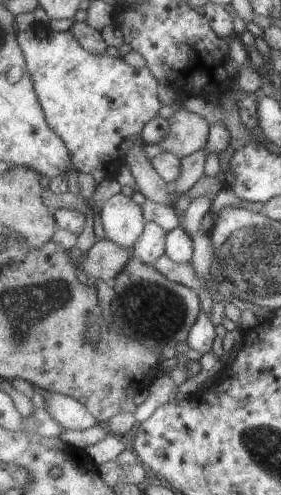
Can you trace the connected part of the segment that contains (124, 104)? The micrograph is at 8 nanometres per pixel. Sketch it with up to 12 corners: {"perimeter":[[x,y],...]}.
{"perimeter":[[18,36],[48,125],[99,184],[162,108],[149,67]]}

